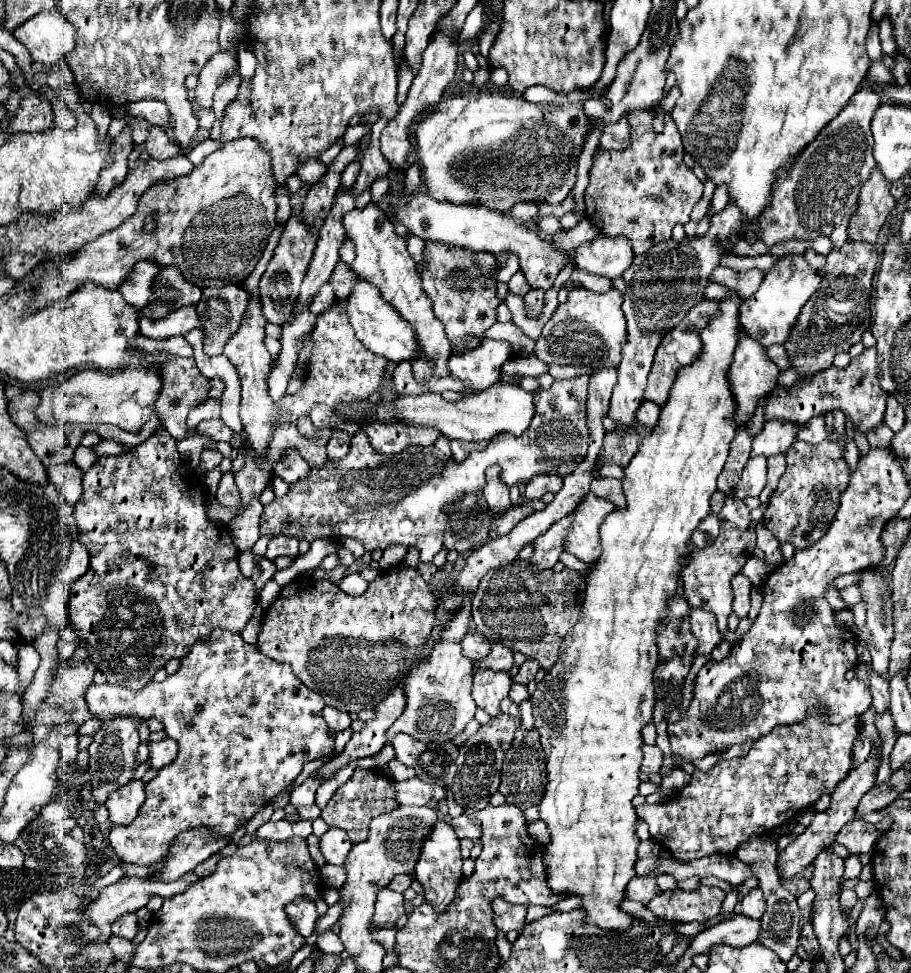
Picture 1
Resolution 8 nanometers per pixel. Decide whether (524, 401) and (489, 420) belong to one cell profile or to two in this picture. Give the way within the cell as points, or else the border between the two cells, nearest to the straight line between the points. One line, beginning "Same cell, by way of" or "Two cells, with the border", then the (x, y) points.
Same cell, by way of (506, 410)

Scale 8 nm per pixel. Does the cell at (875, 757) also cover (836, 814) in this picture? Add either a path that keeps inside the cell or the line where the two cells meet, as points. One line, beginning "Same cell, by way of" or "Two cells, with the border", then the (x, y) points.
Same cell, by way of (848, 803)

